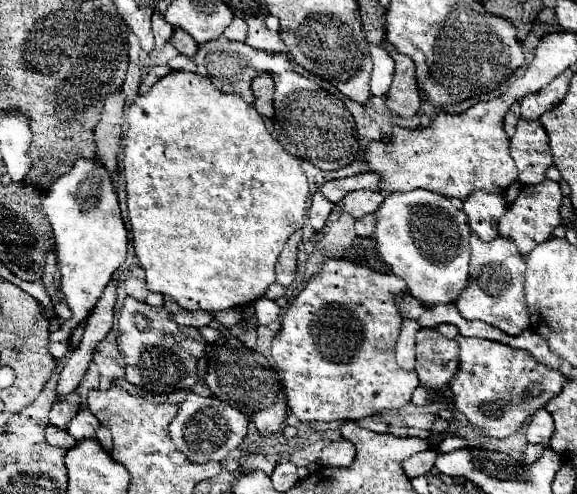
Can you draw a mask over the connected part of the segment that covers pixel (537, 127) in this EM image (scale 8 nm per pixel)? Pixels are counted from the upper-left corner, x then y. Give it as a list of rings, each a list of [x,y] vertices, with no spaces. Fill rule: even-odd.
[[[540,120],[518,122],[516,134],[510,138],[510,154],[516,162],[522,184],[538,184],[546,178],[544,174],[546,168],[552,166],[552,154]]]

